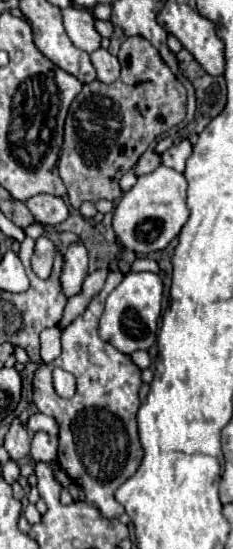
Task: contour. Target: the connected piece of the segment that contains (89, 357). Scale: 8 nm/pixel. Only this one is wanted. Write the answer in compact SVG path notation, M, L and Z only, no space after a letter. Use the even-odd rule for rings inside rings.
M109 272L103 290L91 300L89 308L63 330L61 356L49 364L41 362L33 374L33 404L59 424L57 462L67 476L83 488L87 504L97 508L103 518L119 518L125 512L113 494L137 470L139 458L143 456L135 420L141 370L133 364L129 354L103 342L97 332L105 300L121 280L121 272ZM53 368L63 368L77 378L77 392L73 398L65 400L57 396L53 390Z

